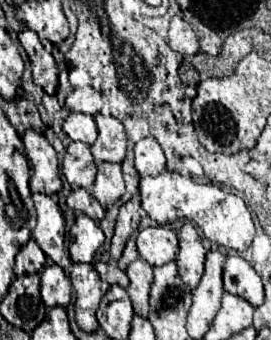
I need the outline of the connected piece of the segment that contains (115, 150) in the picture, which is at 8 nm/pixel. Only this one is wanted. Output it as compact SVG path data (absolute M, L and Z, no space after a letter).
M95 115L99 137L91 145L91 153L97 163L109 161L109 163L121 163L127 153L127 135L123 129L123 123L111 115Z

